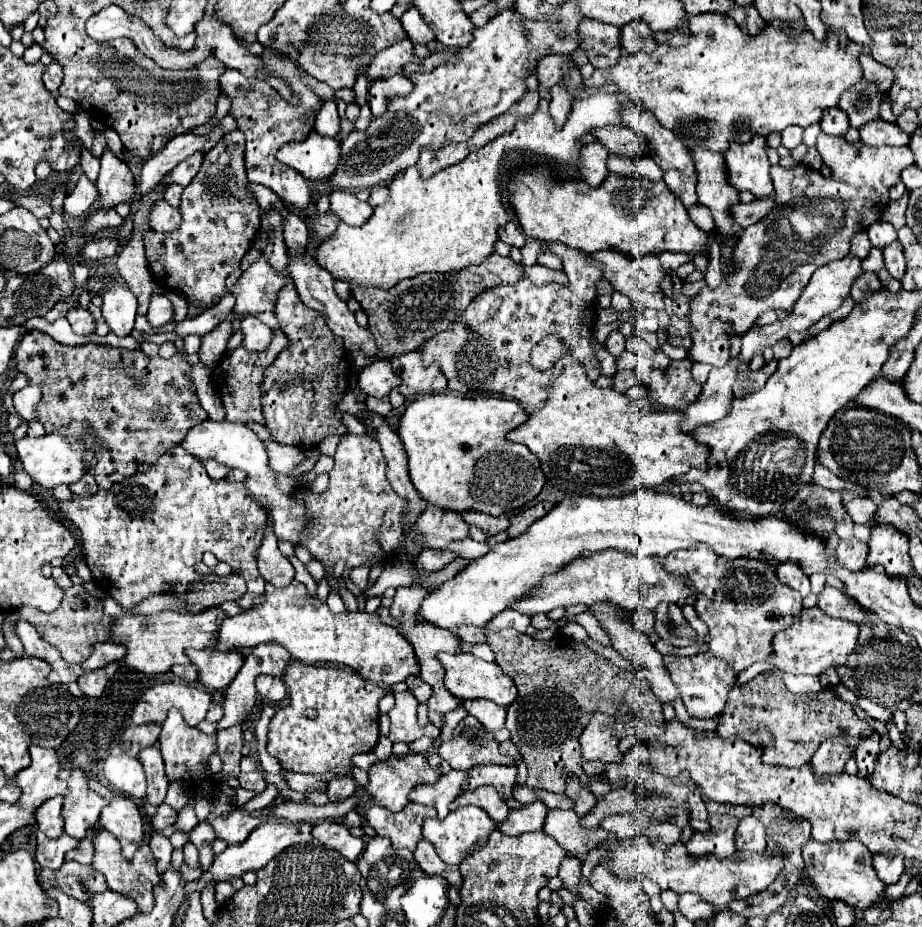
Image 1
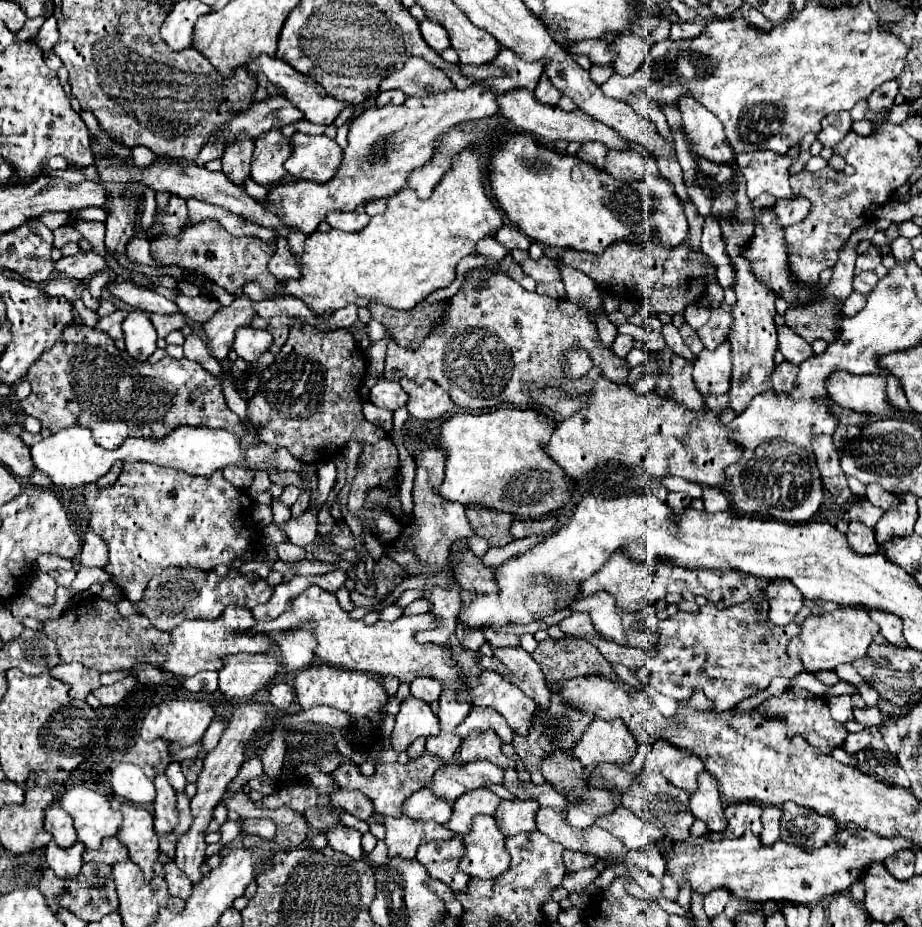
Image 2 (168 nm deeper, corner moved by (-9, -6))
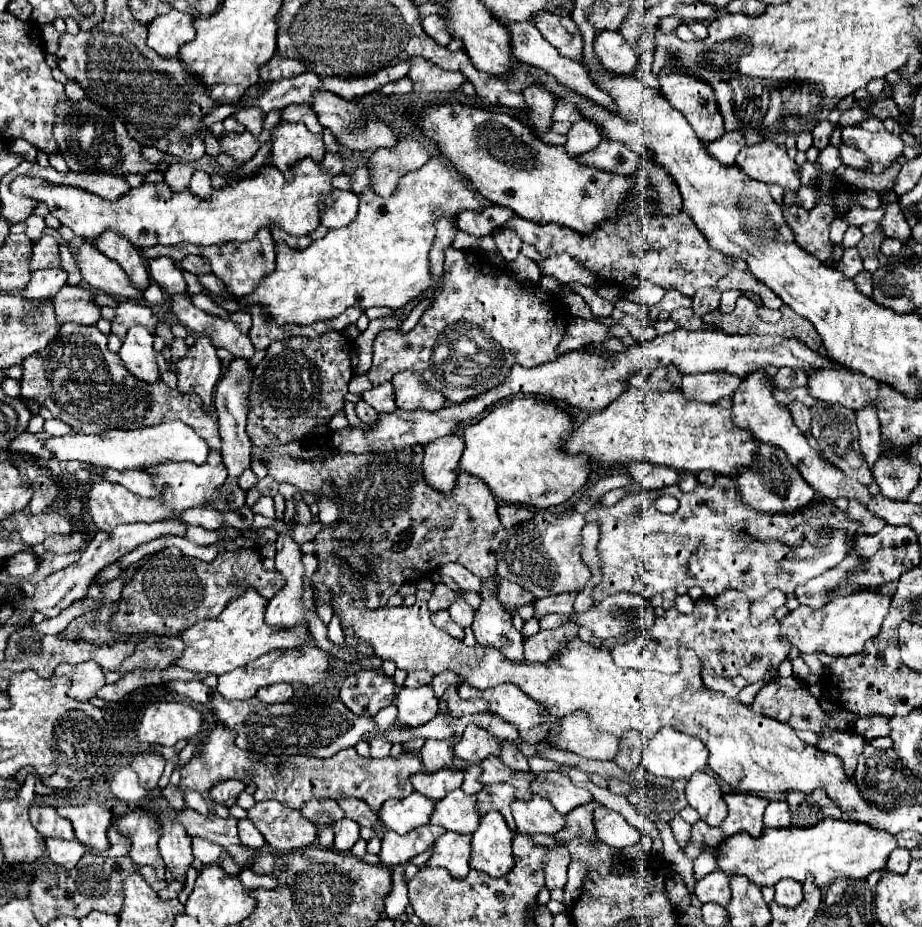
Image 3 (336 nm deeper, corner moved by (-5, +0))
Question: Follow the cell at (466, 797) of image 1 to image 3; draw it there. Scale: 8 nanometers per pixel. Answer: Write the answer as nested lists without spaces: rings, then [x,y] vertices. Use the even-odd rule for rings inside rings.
[[[454,789],[440,799],[430,815],[432,825],[440,825],[454,833],[474,833],[480,817],[476,815],[476,797]]]

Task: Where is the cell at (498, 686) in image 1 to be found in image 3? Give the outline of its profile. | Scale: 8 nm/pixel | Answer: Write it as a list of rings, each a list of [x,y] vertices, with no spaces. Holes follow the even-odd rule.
[[[462,683],[458,693],[460,697],[482,697],[484,701],[488,701],[488,711],[516,725],[520,737],[526,743],[538,745],[544,741],[546,723],[542,721],[542,707],[530,697],[524,697],[524,693],[520,693],[516,685],[502,683],[490,689],[474,689],[472,685]]]

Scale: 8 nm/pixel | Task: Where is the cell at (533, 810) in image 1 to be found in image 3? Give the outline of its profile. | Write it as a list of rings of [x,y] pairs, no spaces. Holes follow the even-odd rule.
[[[508,783],[484,785],[482,791],[480,791],[480,797],[478,797],[476,811],[478,811],[480,817],[486,815],[488,811],[498,811],[506,819],[508,827],[512,831],[516,831],[516,823],[514,823],[514,817],[512,817],[512,811],[510,811],[512,801],[514,801],[514,787],[512,785],[508,785]]]

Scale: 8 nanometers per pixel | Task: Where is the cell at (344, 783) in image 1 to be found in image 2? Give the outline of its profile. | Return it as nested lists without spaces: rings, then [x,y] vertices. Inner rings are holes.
[[[338,791],[338,793],[330,795],[330,803],[334,807],[348,811],[350,815],[354,815],[356,819],[362,819],[362,821],[366,821],[374,813],[372,801],[368,797],[364,797],[360,791]]]

